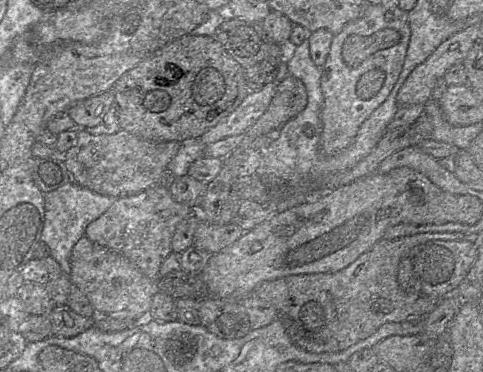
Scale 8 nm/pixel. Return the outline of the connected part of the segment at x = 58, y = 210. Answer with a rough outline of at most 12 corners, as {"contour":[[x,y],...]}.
{"contour":[[73,181],[44,194],[41,242],[63,274],[116,197]]}

